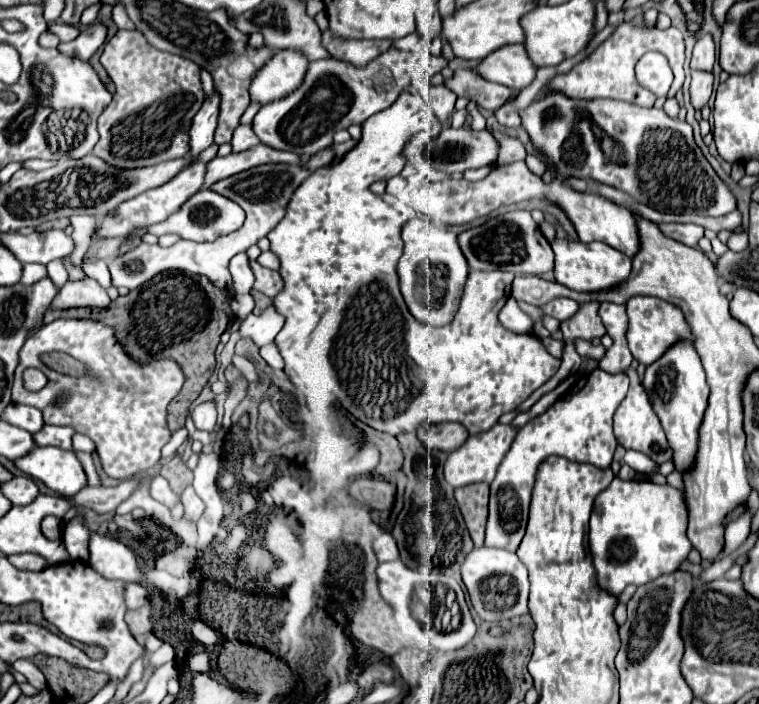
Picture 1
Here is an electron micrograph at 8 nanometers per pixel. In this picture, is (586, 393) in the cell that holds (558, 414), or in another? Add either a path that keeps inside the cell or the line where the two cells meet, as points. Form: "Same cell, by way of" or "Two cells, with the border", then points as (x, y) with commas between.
Same cell, by way of (572, 405)

